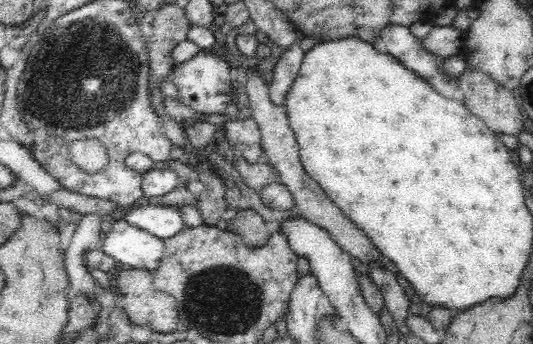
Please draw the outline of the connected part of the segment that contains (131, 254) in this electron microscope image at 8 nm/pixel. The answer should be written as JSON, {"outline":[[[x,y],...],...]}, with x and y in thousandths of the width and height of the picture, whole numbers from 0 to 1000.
{"outline":[[[227,637],[195,680],[188,724],[223,767],[287,791],[306,756],[306,698]]]}

